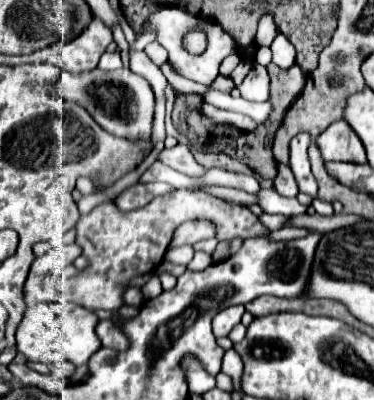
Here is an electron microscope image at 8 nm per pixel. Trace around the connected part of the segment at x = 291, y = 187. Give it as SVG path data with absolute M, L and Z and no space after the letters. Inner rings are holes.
M277 164L277 168L279 168L279 174L275 176L275 190L285 198L295 198L299 194L299 188L293 178L293 172L285 164Z

